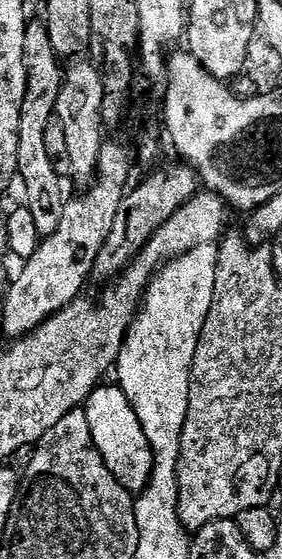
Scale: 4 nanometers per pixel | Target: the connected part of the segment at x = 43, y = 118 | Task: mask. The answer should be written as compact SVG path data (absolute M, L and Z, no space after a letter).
M27 21L24 28L24 68L26 69L26 91L24 104L20 108L20 144L18 145L18 172L22 186L26 189L24 205L36 219L36 228L44 236L54 234L60 228L60 216L68 194L62 191L63 175L56 172L52 159L48 157L48 147L44 144L44 132L48 129L48 120L56 117L58 97L64 77L64 62L58 57L56 48L52 48L52 39L48 36L45 21Z

